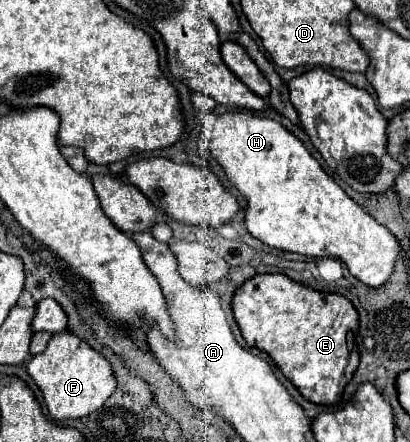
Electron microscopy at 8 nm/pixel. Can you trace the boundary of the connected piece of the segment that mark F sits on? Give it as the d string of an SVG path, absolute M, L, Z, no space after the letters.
M72 331L52 335L46 351L32 357L26 369L40 387L50 415L58 421L80 419L94 413L106 403L106 399L114 393L118 385L110 361Z

